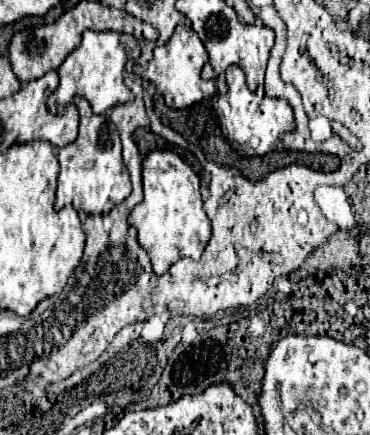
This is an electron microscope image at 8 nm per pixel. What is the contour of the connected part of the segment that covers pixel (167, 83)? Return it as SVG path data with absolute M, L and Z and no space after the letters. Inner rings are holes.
M177 25L175 33L163 47L155 47L153 59L147 63L147 69L143 77L153 81L157 89L165 95L165 103L171 109L185 109L193 103L199 103L205 97L211 97L213 93L207 91L207 81L201 79L201 69L207 61L207 49L199 41L199 35L193 31L191 25Z

